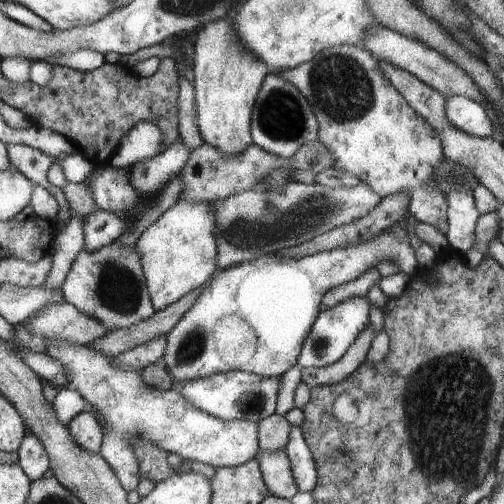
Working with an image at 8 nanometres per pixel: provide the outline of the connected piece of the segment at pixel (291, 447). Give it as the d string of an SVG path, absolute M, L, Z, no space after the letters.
M290 425L289 440L285 450L298 492L312 491L318 480L317 470L312 452L299 426Z

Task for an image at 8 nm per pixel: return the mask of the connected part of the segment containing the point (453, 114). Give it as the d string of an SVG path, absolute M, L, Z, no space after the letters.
M456 95L448 99L446 116L450 126L464 134L477 137L495 136L487 110L468 97Z

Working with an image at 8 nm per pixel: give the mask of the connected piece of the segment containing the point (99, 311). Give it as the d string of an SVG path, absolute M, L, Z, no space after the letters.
M111 242L92 254L86 248L82 250L76 256L76 262L72 264L62 289L64 302L100 320L111 331L148 320L156 312L139 253L130 246L124 246L122 242Z

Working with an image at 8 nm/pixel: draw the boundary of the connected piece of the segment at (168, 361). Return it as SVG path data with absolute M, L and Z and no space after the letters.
M397 221L360 244L299 259L262 255L217 270L194 306L167 334L161 364L170 370L173 382L236 370L268 378L282 376L299 360L302 344L321 312L323 296L331 288L353 281L385 261L408 276L417 273L419 261L408 235Z

